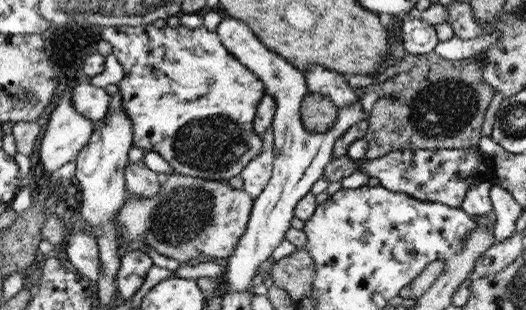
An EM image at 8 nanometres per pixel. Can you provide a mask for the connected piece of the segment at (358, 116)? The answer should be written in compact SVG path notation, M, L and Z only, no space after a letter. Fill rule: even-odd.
M224 16L224 20L218 24L218 28L215 30L221 40L225 43L225 48L233 53L233 56L237 58L241 64L244 64L250 71L258 74L258 77L262 80L266 80L265 90L266 94L274 96L277 101L277 113L274 116L273 128L274 128L274 146L273 146L273 171L267 186L264 191L258 196L256 202L253 204L252 218L249 219L248 230L242 235L240 242L237 244L237 248L232 256L226 258L226 272L221 277L222 282L222 294L228 294L232 292L244 292L250 286L254 274L256 274L256 268L266 262L270 258L274 249L285 238L286 231L291 227L291 220L295 217L294 209L298 202L302 200L304 196L311 193L311 189L314 184L320 178L323 178L324 168L329 162L332 162L334 158L334 146L336 140L339 140L351 127L360 124L360 122L367 119L367 115L364 113L364 108L360 104L359 100L354 103L341 108L339 110L339 116L335 126L329 131L322 134L314 134L304 129L303 123L300 120L300 107L304 95L306 94L306 80L304 72L296 69L290 65L284 58L281 58L278 52L268 50L268 45L265 44L254 32L253 29L245 23L235 19L234 17Z

